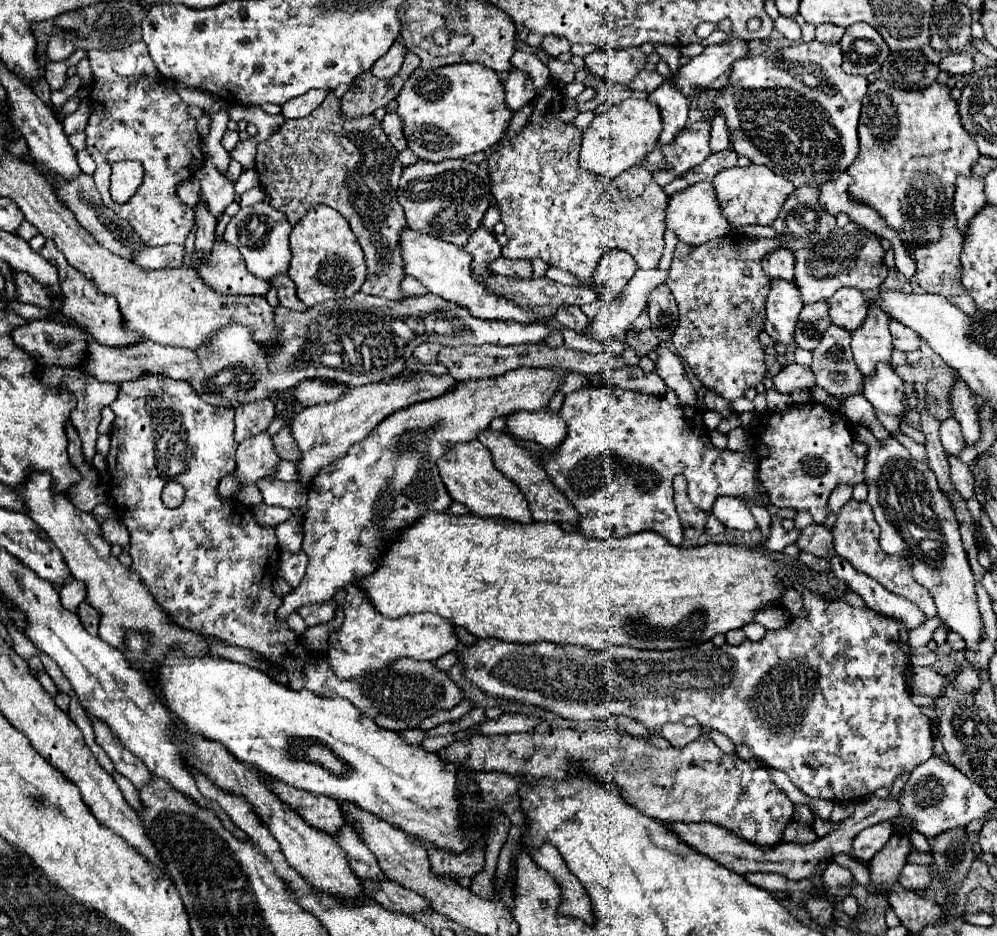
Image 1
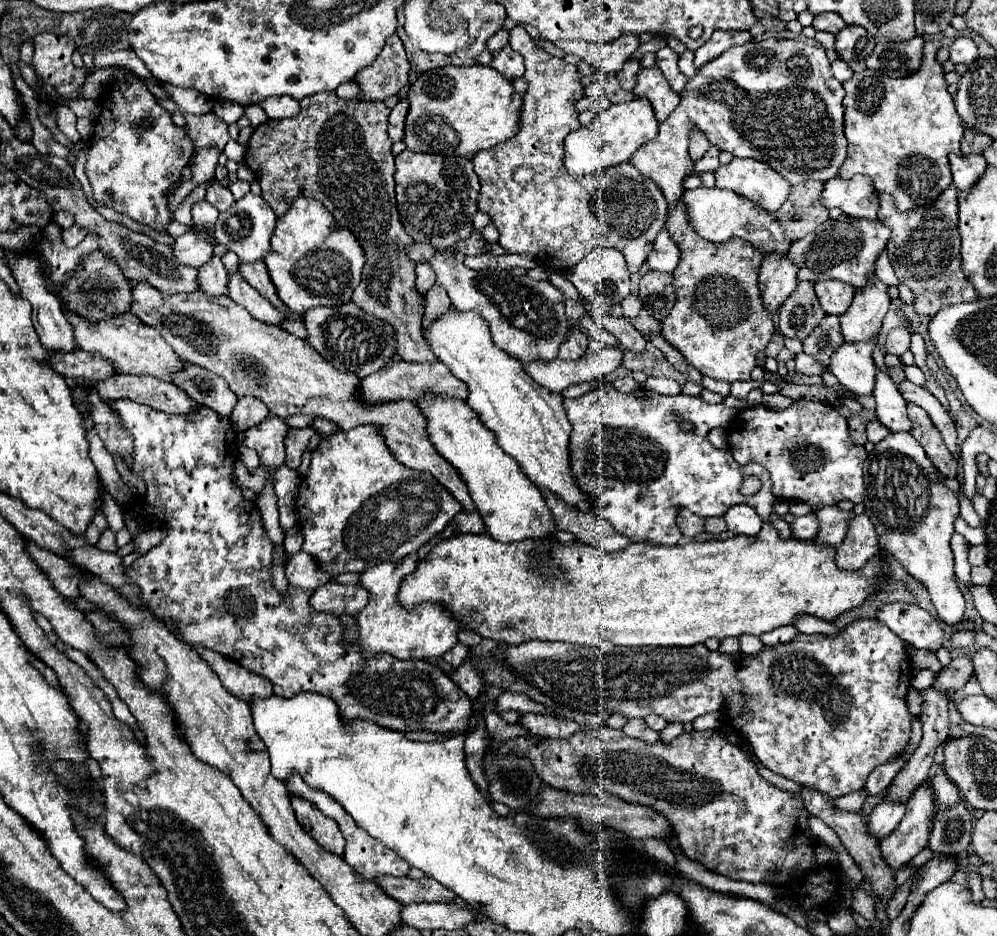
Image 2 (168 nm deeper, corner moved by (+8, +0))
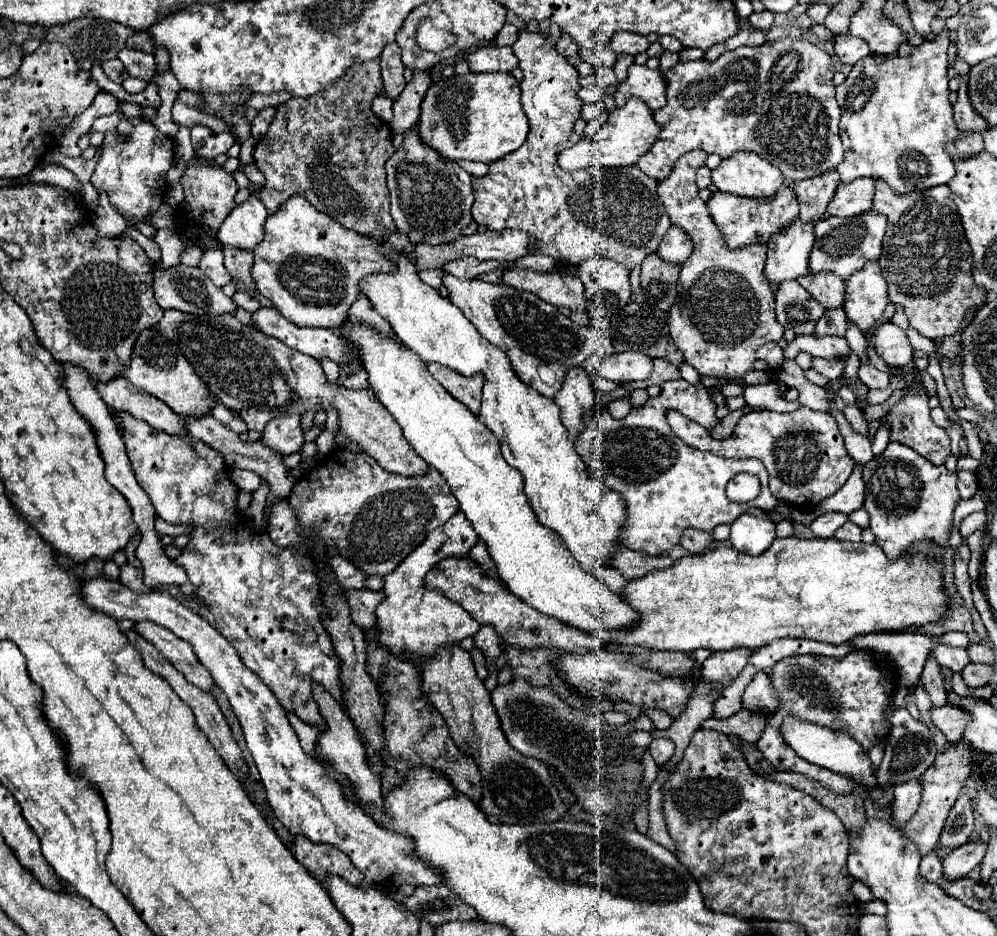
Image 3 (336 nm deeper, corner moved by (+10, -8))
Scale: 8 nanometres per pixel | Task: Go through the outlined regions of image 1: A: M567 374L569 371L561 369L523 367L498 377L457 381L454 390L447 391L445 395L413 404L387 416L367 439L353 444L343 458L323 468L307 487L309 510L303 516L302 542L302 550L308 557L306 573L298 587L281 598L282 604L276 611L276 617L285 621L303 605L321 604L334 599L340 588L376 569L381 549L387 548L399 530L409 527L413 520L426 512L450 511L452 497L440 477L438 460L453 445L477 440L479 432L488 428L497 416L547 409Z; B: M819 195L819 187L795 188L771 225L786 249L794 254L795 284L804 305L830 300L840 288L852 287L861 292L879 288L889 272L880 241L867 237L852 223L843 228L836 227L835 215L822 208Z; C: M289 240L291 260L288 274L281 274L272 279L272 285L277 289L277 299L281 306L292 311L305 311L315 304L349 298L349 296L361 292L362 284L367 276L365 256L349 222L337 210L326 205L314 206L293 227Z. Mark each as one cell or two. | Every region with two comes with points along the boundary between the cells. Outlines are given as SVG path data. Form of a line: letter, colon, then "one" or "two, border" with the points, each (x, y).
A: one
B: two, border (837, 227), (827, 237), (821, 238), (811, 247), (803, 247), (793, 252)
C: two, border (286, 275), (295, 286), (297, 297), (305, 305), (309, 306)

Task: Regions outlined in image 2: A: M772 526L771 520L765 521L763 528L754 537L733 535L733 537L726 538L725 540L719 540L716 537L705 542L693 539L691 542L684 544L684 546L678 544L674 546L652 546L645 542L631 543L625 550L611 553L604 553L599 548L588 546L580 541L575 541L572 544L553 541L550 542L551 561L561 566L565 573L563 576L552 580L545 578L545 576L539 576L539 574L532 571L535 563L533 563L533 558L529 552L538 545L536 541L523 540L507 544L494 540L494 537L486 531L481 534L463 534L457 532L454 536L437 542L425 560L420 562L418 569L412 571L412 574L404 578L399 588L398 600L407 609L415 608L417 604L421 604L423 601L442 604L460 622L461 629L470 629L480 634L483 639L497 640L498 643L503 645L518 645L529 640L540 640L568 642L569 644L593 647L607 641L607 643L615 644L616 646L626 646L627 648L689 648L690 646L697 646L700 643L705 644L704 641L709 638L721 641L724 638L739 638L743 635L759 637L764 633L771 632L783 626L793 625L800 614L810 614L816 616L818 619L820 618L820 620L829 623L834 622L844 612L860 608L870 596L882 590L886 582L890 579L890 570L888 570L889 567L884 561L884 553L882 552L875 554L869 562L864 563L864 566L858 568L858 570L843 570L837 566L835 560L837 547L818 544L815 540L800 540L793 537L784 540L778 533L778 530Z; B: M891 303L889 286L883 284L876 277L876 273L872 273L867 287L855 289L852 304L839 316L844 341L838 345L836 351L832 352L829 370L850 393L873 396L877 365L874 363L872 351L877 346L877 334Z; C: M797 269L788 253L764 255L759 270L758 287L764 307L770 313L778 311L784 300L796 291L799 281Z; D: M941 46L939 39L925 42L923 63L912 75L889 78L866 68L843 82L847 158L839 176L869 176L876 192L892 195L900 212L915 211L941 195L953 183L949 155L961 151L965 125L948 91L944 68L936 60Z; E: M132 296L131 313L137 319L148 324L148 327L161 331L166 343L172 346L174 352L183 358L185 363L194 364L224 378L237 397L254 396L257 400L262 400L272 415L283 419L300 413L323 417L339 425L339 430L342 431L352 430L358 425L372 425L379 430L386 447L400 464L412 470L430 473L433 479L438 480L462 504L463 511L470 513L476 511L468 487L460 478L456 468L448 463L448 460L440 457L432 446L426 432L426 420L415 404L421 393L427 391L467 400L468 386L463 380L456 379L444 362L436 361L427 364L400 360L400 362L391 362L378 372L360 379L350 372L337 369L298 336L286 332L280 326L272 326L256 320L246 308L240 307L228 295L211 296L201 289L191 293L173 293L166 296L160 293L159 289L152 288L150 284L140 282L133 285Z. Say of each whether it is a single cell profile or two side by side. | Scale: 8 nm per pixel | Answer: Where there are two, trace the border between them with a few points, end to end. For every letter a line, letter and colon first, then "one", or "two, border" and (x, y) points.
A: one
B: two, border (876, 335), (874, 334), (862, 342), (844, 342)
C: one
D: one
E: two, border (361, 379), (360, 396), (366, 402), (397, 399), (414, 402)

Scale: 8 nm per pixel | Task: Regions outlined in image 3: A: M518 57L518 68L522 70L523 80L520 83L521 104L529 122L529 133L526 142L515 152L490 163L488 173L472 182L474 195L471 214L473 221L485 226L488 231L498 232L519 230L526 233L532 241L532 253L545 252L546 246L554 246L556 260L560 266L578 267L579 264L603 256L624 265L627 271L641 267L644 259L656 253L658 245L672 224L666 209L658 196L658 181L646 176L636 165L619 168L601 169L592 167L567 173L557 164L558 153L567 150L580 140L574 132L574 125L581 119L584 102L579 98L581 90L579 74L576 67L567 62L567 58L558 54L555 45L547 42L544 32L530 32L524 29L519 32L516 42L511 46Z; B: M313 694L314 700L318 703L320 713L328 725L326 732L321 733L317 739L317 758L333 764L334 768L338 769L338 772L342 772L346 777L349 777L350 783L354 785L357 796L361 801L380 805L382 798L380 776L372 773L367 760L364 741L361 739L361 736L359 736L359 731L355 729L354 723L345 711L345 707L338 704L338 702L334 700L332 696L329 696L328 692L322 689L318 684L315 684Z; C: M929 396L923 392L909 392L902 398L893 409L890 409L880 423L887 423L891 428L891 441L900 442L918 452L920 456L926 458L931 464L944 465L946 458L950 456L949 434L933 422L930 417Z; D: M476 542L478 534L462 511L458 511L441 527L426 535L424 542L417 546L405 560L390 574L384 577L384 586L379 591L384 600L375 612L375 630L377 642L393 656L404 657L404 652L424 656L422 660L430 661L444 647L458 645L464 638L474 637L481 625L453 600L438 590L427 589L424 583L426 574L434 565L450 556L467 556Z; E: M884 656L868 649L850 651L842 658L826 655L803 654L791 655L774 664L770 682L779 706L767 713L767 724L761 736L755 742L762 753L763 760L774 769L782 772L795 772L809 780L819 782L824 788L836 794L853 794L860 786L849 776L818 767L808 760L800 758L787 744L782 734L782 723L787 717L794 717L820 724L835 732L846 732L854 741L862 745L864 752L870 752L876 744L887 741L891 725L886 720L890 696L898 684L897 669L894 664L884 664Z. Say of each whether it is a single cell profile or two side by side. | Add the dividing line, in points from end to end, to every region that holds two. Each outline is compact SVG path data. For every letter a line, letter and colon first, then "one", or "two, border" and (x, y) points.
A: one
B: one
C: one
D: one
E: one

